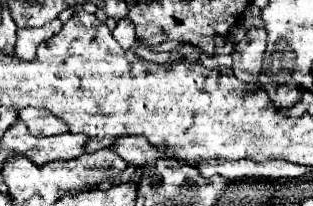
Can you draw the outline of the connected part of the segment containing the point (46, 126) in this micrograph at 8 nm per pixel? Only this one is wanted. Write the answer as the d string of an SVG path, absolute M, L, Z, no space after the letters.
M24 108L18 112L18 118L28 126L28 132L32 136L54 136L54 134L68 132L66 124L62 124L62 120L50 116L50 112L46 112L46 108Z

